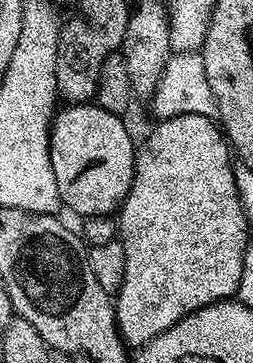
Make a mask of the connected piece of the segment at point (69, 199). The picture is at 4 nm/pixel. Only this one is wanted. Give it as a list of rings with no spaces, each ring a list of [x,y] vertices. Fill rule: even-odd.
[[[69,103],[64,108],[54,116],[49,130],[51,171],[55,171],[55,187],[59,187],[62,206],[66,210],[69,208],[71,212],[78,213],[78,218],[81,219],[95,215],[107,217],[116,214],[133,186],[135,141],[133,145],[133,137],[120,116],[104,110],[96,103],[83,105]]]

